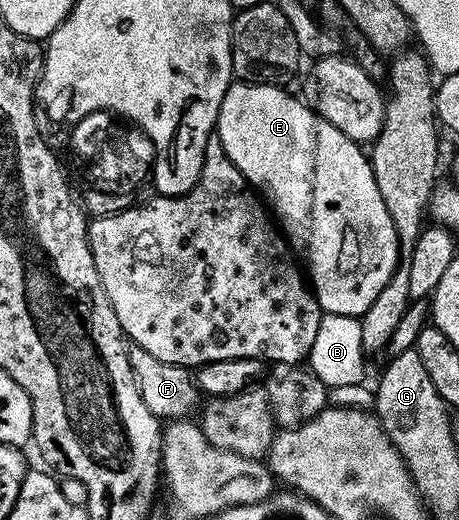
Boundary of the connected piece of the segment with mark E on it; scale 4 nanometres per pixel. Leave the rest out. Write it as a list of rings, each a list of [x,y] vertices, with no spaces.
[[[243,82],[229,84],[226,94],[222,98],[222,106],[218,110],[215,135],[220,137],[222,150],[226,150],[230,162],[234,162],[234,166],[238,166],[238,170],[248,179],[248,183],[252,185],[253,189],[262,193],[263,199],[267,201],[271,211],[278,217],[278,224],[283,235],[292,242],[295,242],[299,236],[304,239],[304,256],[308,259],[306,276],[310,281],[311,291],[314,293],[317,302],[320,303],[321,313],[329,316],[354,316],[359,318],[364,315],[366,310],[370,310],[370,302],[374,302],[374,298],[378,298],[378,294],[382,294],[382,286],[386,286],[386,282],[390,282],[394,270],[402,262],[398,234],[394,230],[390,210],[386,210],[386,202],[382,202],[382,194],[378,194],[378,182],[374,182],[372,162],[366,155],[365,149],[363,152],[360,149],[363,147],[346,134],[342,134],[342,130],[338,130],[338,126],[330,126],[330,122],[326,122],[326,118],[322,118],[317,112],[313,112],[304,103],[303,99],[296,97],[295,100],[290,93],[284,91],[288,90],[274,84],[245,84]]]

